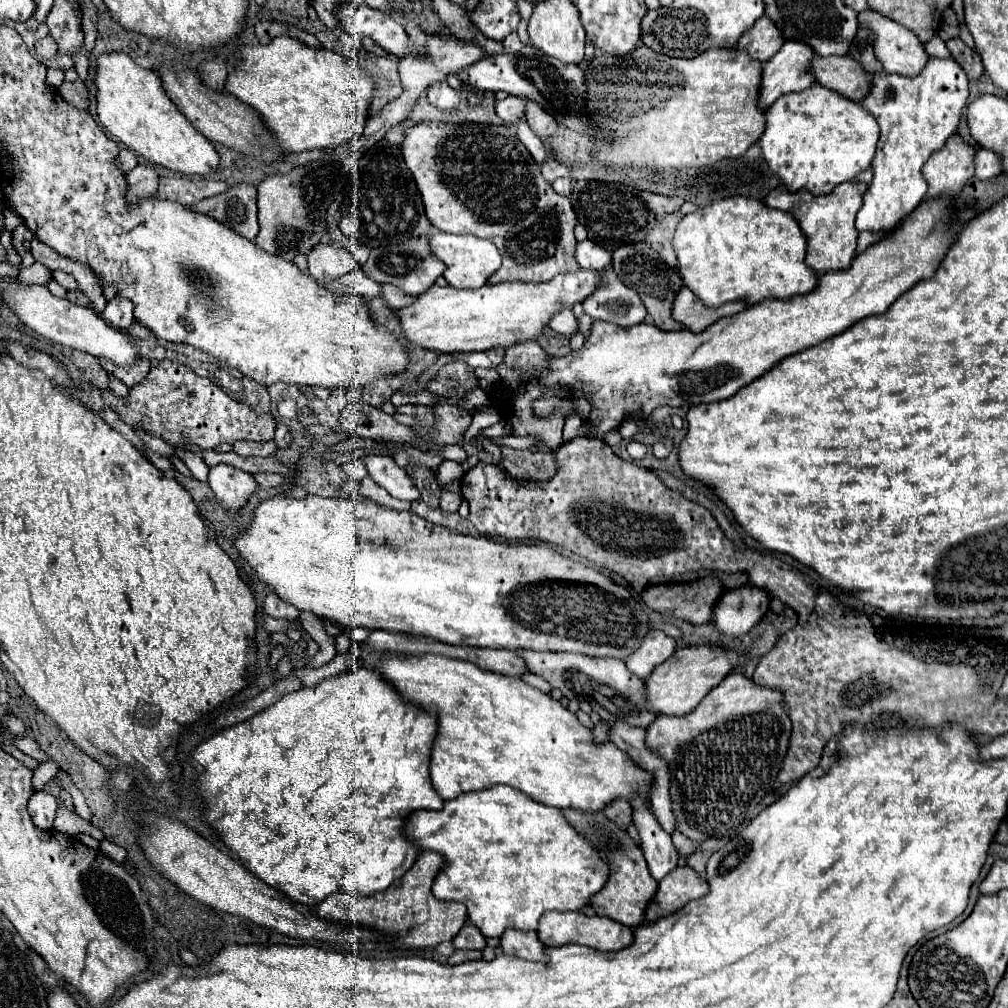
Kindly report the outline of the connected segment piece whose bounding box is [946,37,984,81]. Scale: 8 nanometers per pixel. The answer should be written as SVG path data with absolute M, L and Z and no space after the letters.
M958 37L956 39L950 39L950 41L946 41L946 47L952 53L952 57L962 65L962 69L968 75L968 79L976 81L976 79L980 79L984 75L984 67L982 67L980 55L974 49L966 47L962 43L962 39L958 39Z

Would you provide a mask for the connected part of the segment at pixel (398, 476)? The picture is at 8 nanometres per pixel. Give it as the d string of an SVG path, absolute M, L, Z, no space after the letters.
M368 453L362 457L362 463L366 465L368 475L380 487L384 487L392 497L396 497L400 501L416 501L420 497L414 483L406 477L404 469L398 467L390 455Z

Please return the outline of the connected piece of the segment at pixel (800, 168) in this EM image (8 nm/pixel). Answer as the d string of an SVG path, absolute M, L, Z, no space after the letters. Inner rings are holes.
M814 83L810 89L804 89L800 93L782 95L774 105L770 105L770 109L766 109L766 129L760 137L760 147L768 167L776 173L776 177L788 191L796 193L800 189L806 189L812 195L826 195L836 185L852 181L858 173L870 167L878 137L880 127L876 119L866 113L860 103L844 99L836 91Z

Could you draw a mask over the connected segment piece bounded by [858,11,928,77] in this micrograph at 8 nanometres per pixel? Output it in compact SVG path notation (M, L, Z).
M876 11L858 13L858 21L872 33L874 55L886 73L914 77L924 69L928 55L924 51L924 45L910 29Z

